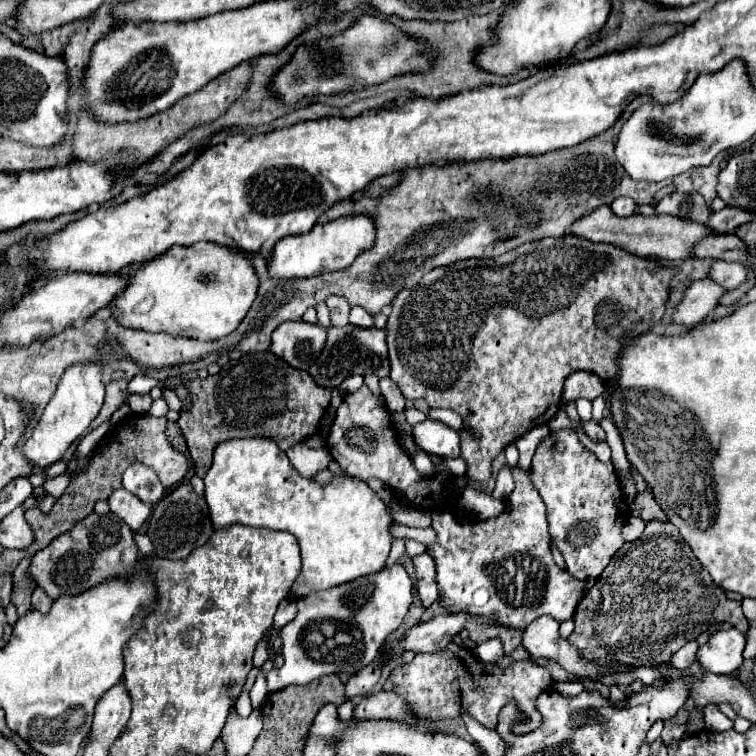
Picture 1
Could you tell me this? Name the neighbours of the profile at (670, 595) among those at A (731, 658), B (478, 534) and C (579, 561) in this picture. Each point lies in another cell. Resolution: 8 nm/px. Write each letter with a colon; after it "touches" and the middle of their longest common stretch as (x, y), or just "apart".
A: touches (739, 630)
B: touches (581, 598)
C: touches (609, 562)

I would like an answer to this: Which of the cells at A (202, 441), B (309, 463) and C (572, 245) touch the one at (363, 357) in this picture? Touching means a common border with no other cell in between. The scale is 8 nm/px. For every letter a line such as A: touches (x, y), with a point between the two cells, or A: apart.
A: touches (317, 383)
B: apart
C: touches (387, 352)

